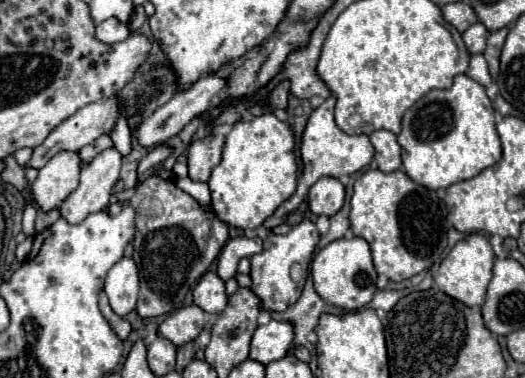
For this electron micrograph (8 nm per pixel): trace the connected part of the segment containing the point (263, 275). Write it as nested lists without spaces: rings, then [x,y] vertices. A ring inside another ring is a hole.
[[[304,219],[302,223],[292,227],[286,235],[272,235],[272,233],[266,235],[264,249],[250,259],[250,265],[252,265],[252,269],[250,269],[250,277],[252,277],[250,289],[252,289],[254,295],[260,297],[260,307],[262,309],[282,313],[290,305],[294,305],[294,301],[298,301],[298,297],[302,293],[304,279],[300,279],[300,283],[294,283],[290,279],[290,267],[294,263],[300,263],[302,269],[308,269],[308,265],[312,261],[312,255],[314,255],[314,249],[318,245],[318,239],[320,239],[318,229],[308,219]]]

